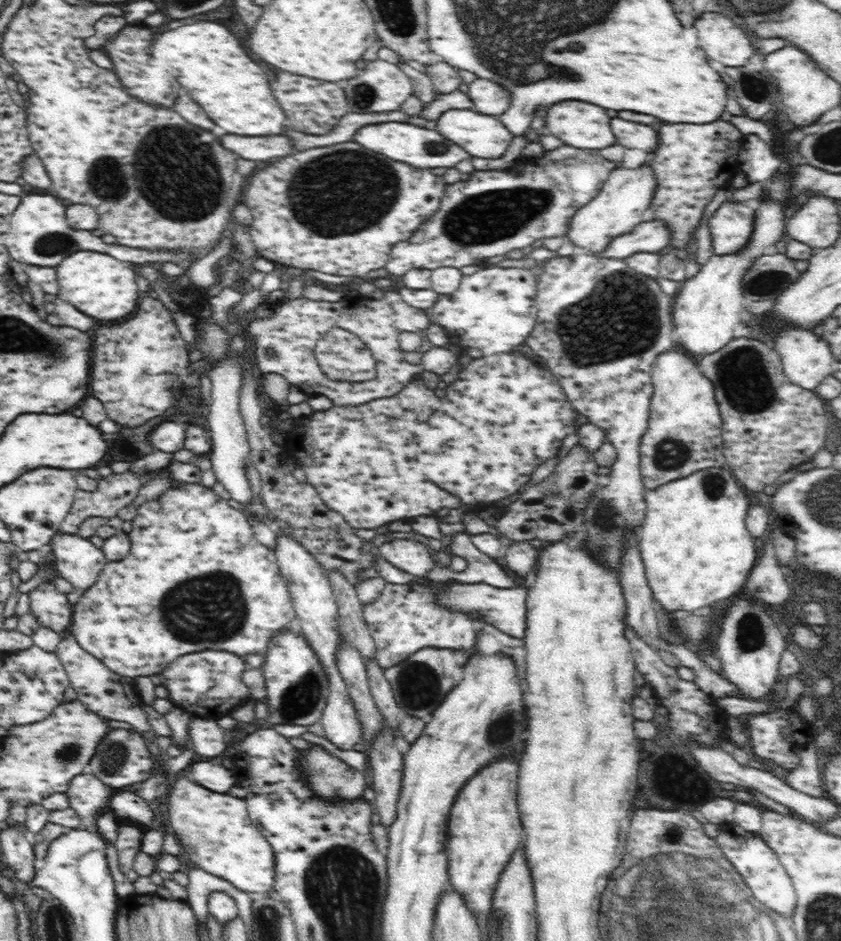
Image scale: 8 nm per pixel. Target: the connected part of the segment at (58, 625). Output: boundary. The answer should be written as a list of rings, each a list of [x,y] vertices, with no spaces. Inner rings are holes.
[[[53,582],[40,583],[34,590],[28,592],[30,597],[29,612],[38,619],[40,626],[46,626],[62,633],[71,624],[73,606],[66,594],[58,592]]]

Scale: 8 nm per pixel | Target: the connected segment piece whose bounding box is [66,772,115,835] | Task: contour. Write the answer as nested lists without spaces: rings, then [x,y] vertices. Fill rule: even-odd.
[[[83,772],[71,780],[66,792],[69,808],[80,820],[83,830],[99,834],[99,817],[109,809],[109,800],[114,792],[93,774]]]

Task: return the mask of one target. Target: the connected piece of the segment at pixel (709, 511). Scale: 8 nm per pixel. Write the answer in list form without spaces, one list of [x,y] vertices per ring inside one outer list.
[[[706,468],[645,491],[646,516],[638,529],[639,553],[655,600],[668,612],[706,611],[742,590],[756,564],[756,544],[745,525],[750,502],[730,470]]]

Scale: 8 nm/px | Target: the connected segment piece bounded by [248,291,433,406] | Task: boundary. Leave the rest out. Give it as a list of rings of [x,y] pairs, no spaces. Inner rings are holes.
[[[386,291],[380,300],[374,298],[342,298],[338,302],[316,302],[308,298],[281,301],[271,305],[273,316],[255,318],[251,321],[248,332],[256,342],[256,369],[262,374],[276,372],[281,374],[291,385],[299,387],[308,397],[326,396],[336,406],[356,406],[377,399],[388,399],[398,395],[408,383],[419,378],[425,371],[422,364],[410,364],[404,358],[404,350],[398,343],[402,332],[418,334],[422,339],[420,352],[431,350],[426,332],[430,326],[429,316],[420,308],[414,308],[401,299],[400,293]],[[342,328],[356,334],[368,347],[376,361],[376,376],[364,382],[333,381],[318,365],[314,355],[317,342],[328,329]],[[272,350],[274,356],[268,354]]]

